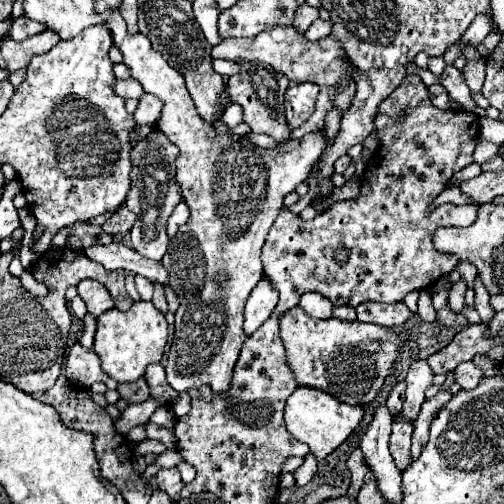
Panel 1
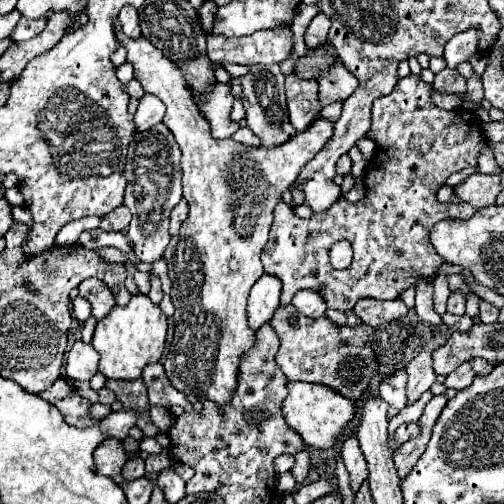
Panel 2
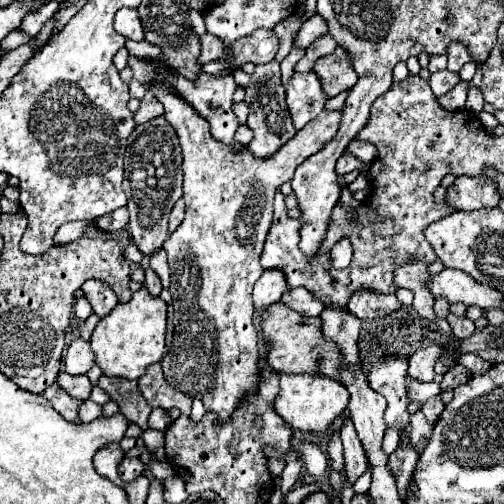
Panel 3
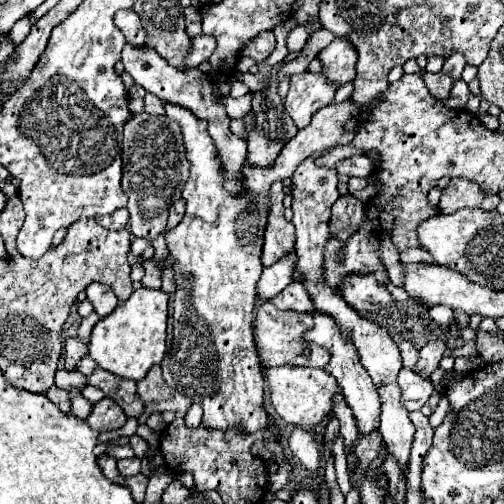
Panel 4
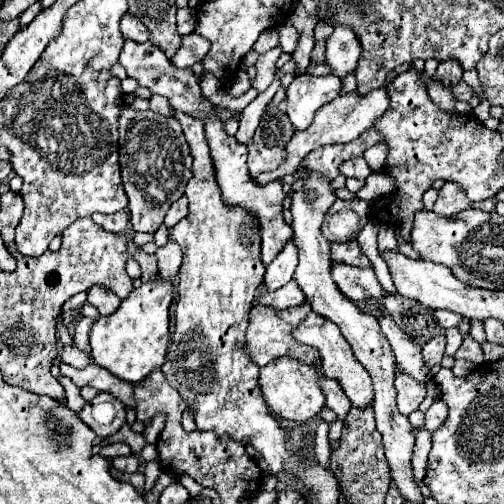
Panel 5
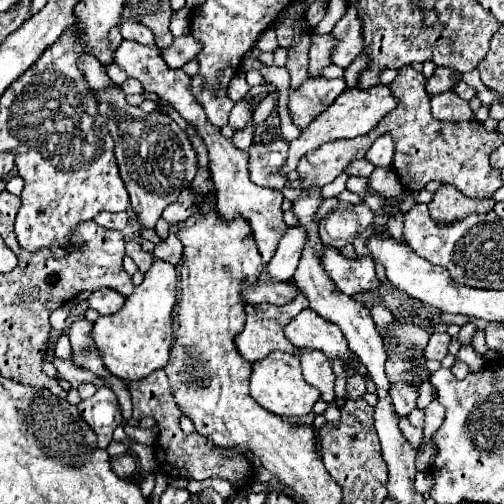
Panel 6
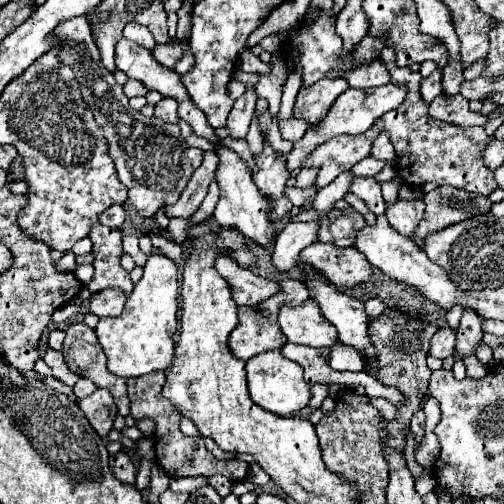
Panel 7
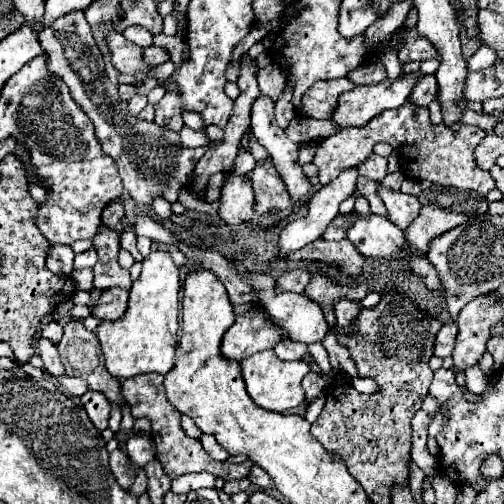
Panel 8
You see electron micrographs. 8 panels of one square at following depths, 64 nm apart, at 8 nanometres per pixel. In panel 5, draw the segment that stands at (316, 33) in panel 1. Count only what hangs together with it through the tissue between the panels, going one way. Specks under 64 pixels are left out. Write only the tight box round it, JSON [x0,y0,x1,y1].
[278,22,300,54]

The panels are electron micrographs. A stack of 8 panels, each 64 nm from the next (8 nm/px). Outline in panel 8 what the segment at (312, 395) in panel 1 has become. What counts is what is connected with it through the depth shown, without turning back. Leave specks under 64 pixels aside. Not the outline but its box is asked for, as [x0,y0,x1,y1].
[240,350,308,412]

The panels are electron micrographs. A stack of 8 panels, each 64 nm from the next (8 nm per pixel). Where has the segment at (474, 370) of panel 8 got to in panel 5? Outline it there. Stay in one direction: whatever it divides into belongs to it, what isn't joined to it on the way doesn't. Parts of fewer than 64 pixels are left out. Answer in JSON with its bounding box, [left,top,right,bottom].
[454,338,484,364]

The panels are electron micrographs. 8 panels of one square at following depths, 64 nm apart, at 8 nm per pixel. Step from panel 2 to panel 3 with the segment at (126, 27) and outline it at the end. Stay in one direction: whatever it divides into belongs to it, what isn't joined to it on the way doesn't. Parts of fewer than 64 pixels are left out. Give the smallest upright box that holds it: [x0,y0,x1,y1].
[114,8,144,40]

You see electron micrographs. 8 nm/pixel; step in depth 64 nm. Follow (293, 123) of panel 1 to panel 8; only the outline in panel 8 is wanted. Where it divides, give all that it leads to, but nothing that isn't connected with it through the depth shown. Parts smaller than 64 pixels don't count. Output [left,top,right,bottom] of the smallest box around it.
[302,78,354,120]

